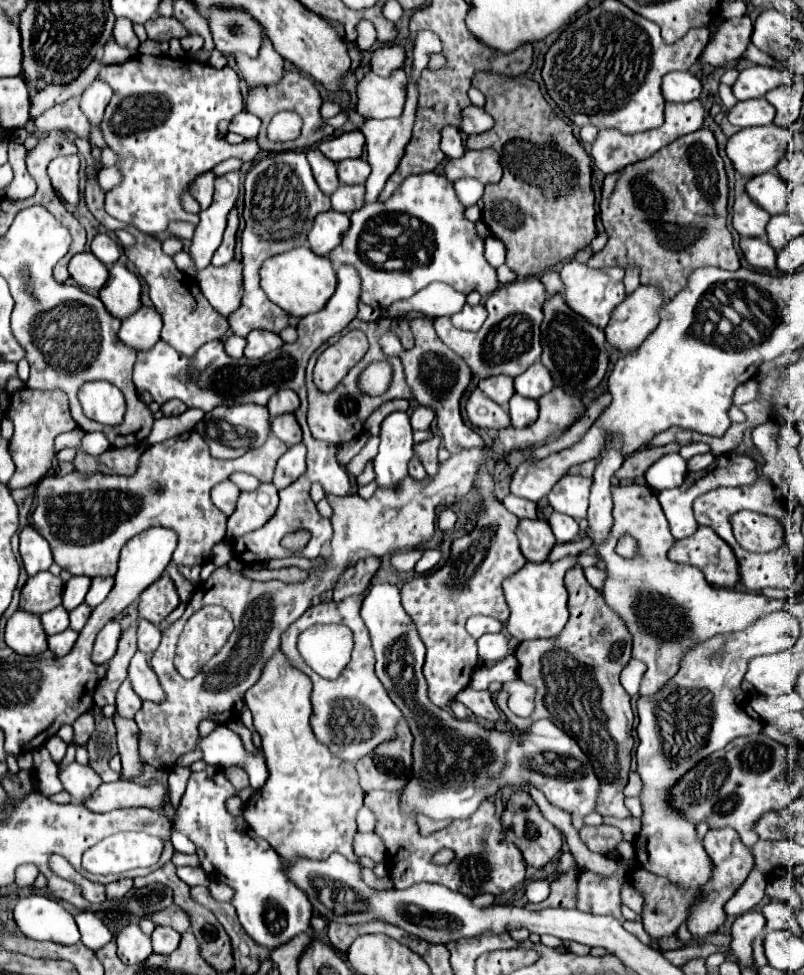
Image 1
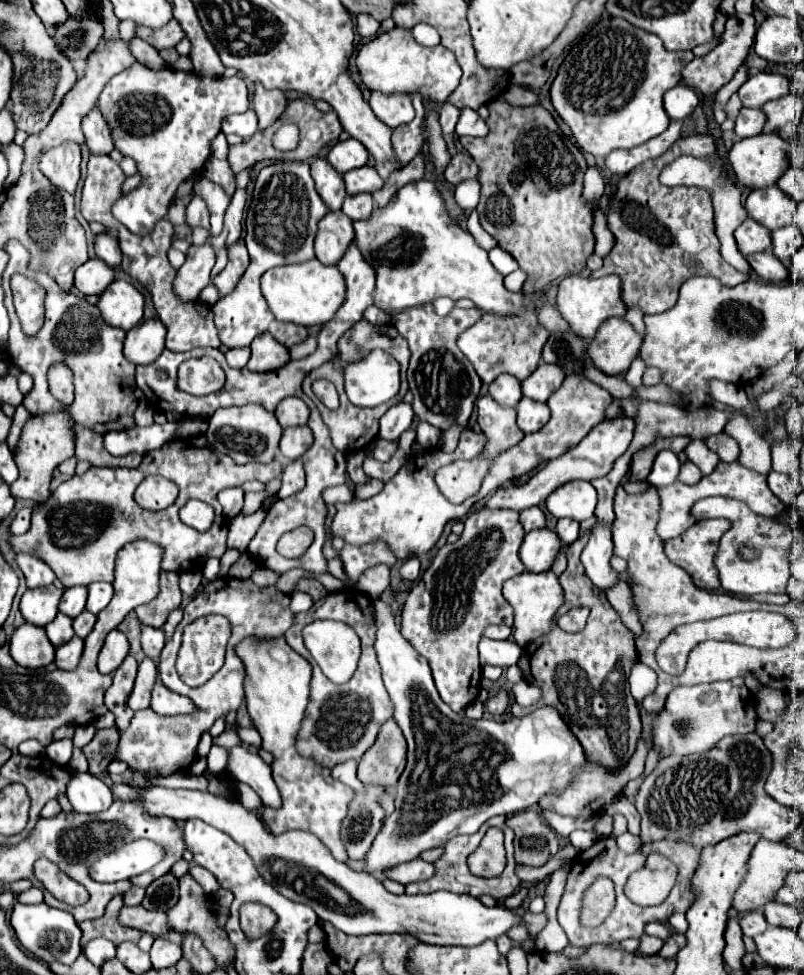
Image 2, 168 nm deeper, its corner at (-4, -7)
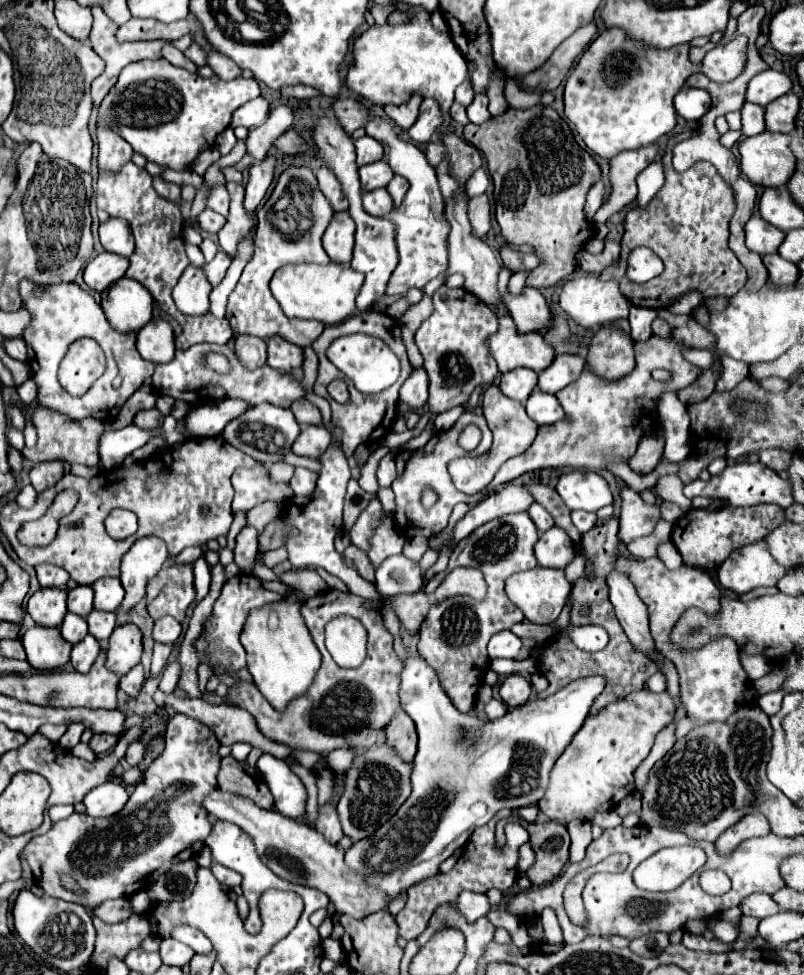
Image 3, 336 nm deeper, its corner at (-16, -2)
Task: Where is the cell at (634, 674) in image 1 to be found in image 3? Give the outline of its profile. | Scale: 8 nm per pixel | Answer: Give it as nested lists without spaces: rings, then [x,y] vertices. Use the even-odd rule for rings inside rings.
[[[662,672],[652,674],[652,676],[648,678],[646,686],[648,686],[650,692],[664,692],[664,690],[666,690],[666,678],[664,678],[664,674],[662,674]]]

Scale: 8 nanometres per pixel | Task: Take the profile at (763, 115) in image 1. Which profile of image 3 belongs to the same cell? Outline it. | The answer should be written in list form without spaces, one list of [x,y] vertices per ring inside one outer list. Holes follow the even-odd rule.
[[[744,102],[740,114],[742,114],[742,134],[744,136],[754,136],[754,134],[760,134],[760,132],[766,130],[766,126],[764,126],[764,108],[762,106]]]

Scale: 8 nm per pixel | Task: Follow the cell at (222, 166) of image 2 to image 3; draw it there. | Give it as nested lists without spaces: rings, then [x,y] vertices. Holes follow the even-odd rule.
[[[228,182],[226,188],[230,192],[230,214],[226,218],[224,228],[218,232],[218,238],[220,238],[220,248],[226,254],[234,256],[238,242],[250,232],[254,220],[250,218],[250,214],[242,206],[244,188],[240,184],[236,184],[236,182]]]

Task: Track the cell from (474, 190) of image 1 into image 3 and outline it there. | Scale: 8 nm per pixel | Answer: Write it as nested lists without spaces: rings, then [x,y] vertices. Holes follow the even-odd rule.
[[[478,168],[472,178],[466,182],[466,194],[468,198],[474,198],[474,196],[480,196],[484,194],[488,188],[488,176],[486,176],[486,170],[484,168]]]

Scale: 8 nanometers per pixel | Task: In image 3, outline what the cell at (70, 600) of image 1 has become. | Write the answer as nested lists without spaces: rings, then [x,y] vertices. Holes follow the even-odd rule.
[[[76,586],[74,590],[68,592],[68,612],[86,618],[94,610],[92,598],[94,598],[94,592],[90,586]]]

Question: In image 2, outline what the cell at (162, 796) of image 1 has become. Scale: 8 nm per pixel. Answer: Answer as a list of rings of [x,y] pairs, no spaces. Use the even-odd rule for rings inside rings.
[[[114,783],[112,793],[114,799],[120,801],[140,801],[144,809],[156,817],[164,815],[174,821],[198,817],[214,827],[220,827],[252,855],[260,875],[270,885],[274,885],[288,899],[312,907],[322,921],[332,923],[346,935],[360,937],[370,933],[408,933],[428,945],[474,947],[488,939],[496,941],[516,925],[526,927],[524,917],[516,915],[514,911],[498,905],[486,907],[472,895],[458,895],[448,891],[434,891],[428,895],[394,895],[386,891],[382,881],[374,875],[352,871],[346,863],[336,861],[332,853],[320,843],[320,839],[308,831],[286,831],[274,837],[266,831],[256,813],[244,809],[238,801],[228,801],[204,791],[168,789],[160,785],[138,789],[130,783]],[[332,891],[344,891],[350,903],[338,901],[338,895]]]

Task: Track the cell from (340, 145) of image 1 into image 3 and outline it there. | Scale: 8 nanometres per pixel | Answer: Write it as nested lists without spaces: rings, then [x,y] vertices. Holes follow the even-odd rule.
[[[362,136],[354,142],[354,146],[356,146],[356,154],[358,154],[358,166],[372,164],[372,162],[378,162],[384,158],[384,144],[378,142],[376,138]]]

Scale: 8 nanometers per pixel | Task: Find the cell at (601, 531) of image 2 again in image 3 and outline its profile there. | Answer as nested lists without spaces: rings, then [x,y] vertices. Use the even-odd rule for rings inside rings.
[[[616,570],[608,574],[606,582],[610,586],[610,602],[614,604],[616,616],[632,646],[636,646],[636,650],[642,654],[652,656],[652,650],[656,650],[656,646],[648,630],[648,612],[644,602],[636,596],[634,584],[628,580],[628,576]]]

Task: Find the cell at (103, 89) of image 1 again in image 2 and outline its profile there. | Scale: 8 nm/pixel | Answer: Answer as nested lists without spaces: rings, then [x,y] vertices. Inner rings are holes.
[[[98,105],[84,117],[82,129],[84,129],[86,145],[88,145],[90,153],[96,153],[96,155],[108,155],[108,153],[114,149],[110,131],[108,131],[108,125],[106,125],[106,121],[104,121],[102,111],[100,111]]]

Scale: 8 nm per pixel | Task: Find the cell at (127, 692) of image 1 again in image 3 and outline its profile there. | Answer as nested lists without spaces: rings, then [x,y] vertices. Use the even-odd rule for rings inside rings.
[[[160,642],[154,644],[154,658],[152,658],[152,676],[160,674],[162,668],[166,666],[168,662],[168,656],[172,654],[172,646],[164,646]]]

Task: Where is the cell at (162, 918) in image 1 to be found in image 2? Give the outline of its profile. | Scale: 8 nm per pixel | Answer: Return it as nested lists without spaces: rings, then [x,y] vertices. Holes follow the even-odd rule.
[[[142,905],[138,907],[124,907],[120,911],[120,923],[134,927],[138,931],[148,931],[152,935],[166,935],[174,931],[168,923],[168,915],[160,911],[146,911]]]

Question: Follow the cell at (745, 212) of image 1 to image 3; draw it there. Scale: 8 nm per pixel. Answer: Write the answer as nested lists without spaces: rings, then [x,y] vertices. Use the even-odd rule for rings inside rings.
[[[752,216],[746,224],[746,246],[758,252],[760,256],[772,254],[784,240],[784,232],[764,222],[760,216]]]

